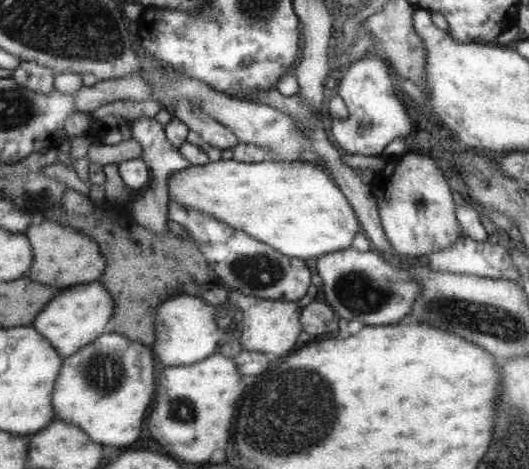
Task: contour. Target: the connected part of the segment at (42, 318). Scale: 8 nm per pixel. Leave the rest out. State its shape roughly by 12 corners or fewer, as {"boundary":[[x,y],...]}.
{"boundary":[[98,280],[56,292],[32,326],[65,359],[104,333]]}

